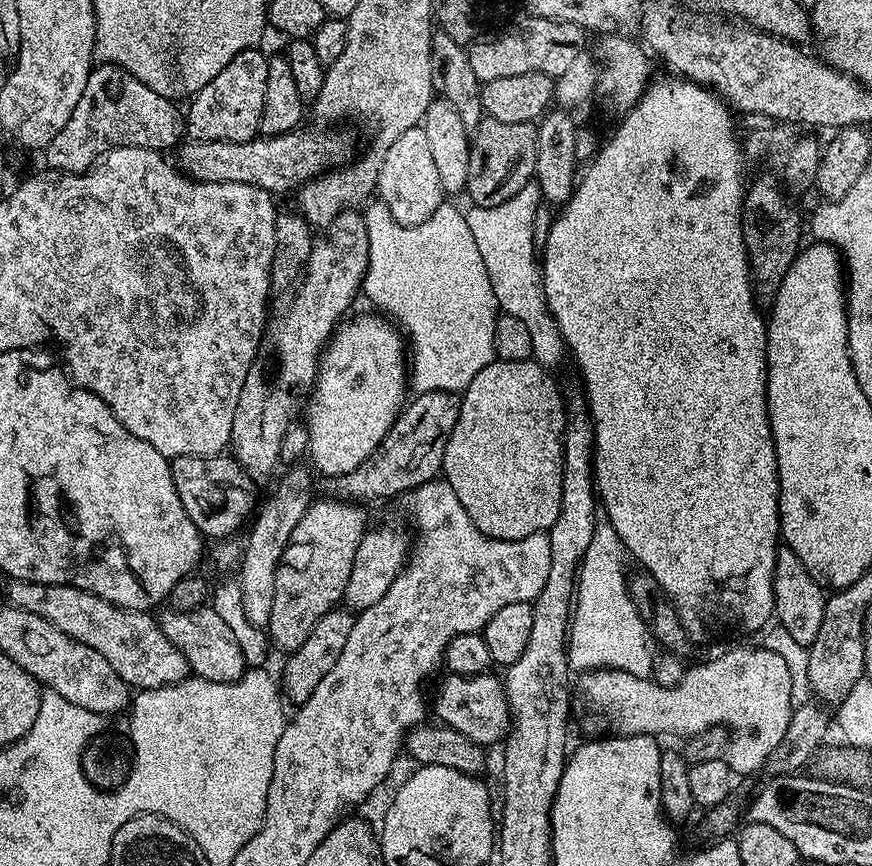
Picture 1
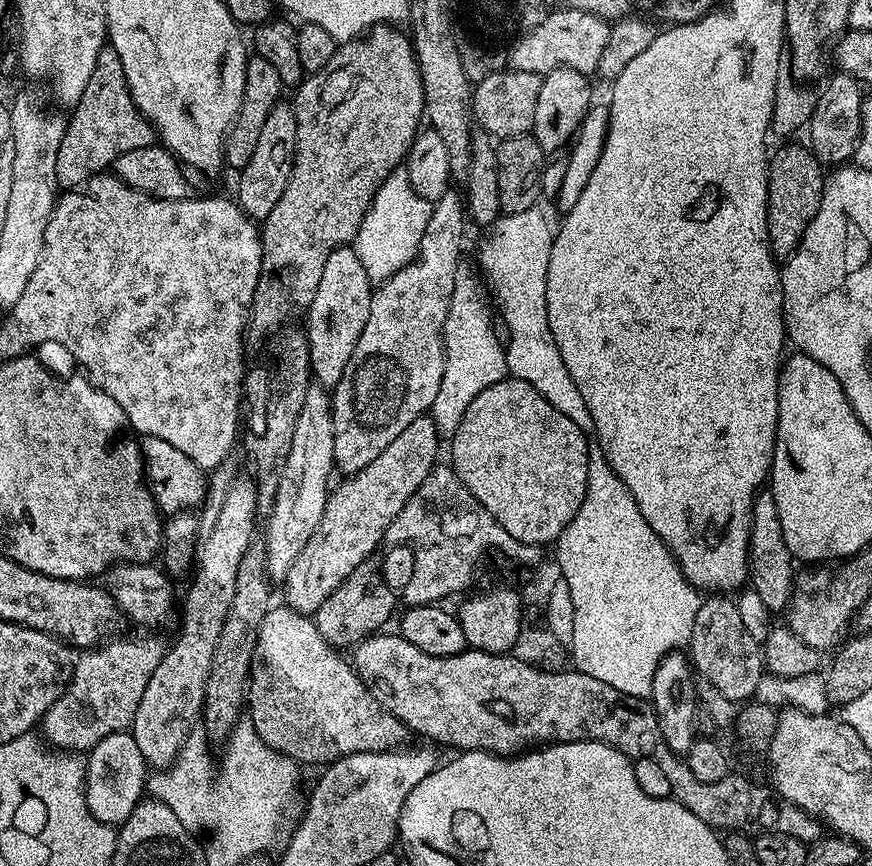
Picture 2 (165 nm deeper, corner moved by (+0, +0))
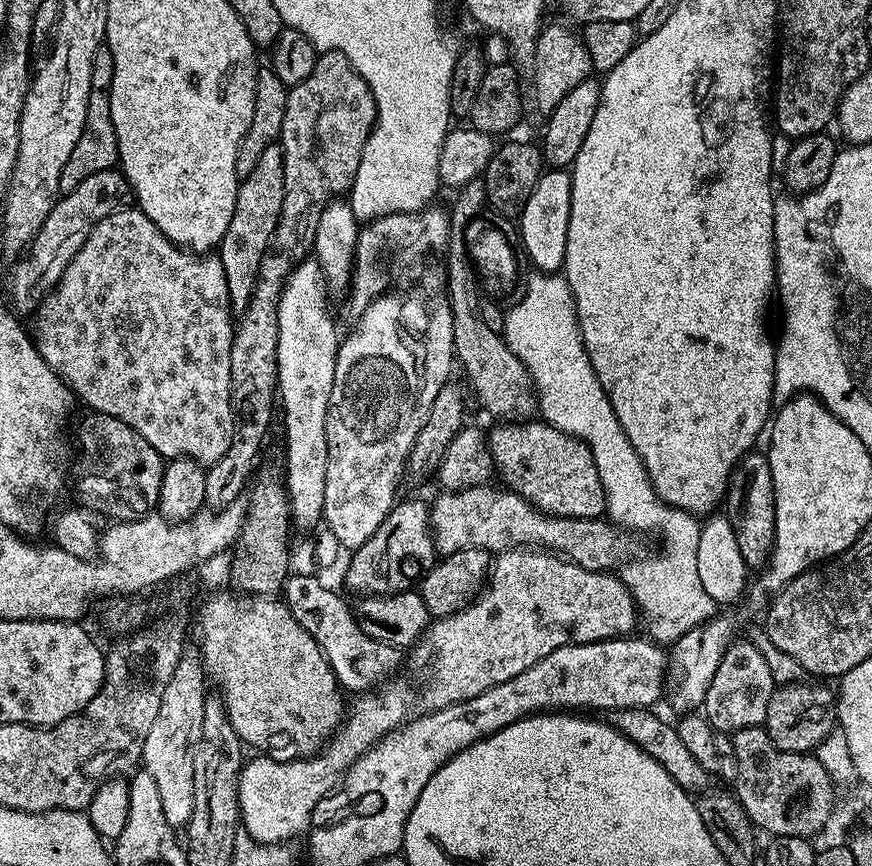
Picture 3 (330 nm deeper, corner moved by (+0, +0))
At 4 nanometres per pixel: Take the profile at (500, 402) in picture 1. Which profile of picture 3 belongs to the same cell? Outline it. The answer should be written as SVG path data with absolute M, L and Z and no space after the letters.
M540 418L500 422L495 426L493 432L487 433L488 449L495 471L504 479L505 489L518 493L549 516L595 520L605 515L602 478L598 478L594 454L582 441Z

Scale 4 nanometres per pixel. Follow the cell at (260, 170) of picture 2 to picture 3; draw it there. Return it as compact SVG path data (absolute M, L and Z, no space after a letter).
M274 143L266 146L254 170L250 170L250 174L246 174L246 178L240 181L238 198L234 202L234 218L230 218L230 226L226 226L226 234L218 245L222 268L226 270L226 290L230 290L233 313L242 313L254 294L262 258L271 249L278 218L282 214L285 186L284 152L279 143Z

